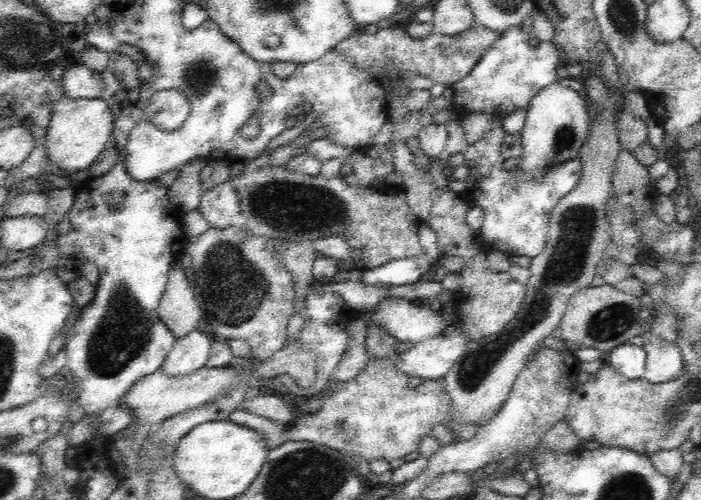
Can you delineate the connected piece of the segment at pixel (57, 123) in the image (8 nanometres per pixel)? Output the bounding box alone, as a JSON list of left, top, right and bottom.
[43,95,113,173]

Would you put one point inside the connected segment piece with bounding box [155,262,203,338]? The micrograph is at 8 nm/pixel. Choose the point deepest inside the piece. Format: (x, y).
(178, 308)

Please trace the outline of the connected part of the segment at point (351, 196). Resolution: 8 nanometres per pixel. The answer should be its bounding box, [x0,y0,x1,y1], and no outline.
[232,154,422,270]

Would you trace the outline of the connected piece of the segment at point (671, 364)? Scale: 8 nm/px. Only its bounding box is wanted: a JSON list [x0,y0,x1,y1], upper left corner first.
[641,331,685,384]

